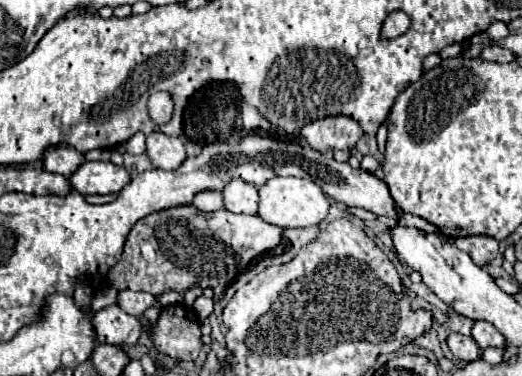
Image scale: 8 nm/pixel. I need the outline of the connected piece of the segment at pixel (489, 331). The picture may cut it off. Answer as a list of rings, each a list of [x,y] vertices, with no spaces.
[[[473,322],[471,338],[473,338],[481,348],[503,346],[503,336],[501,336],[489,322]]]

